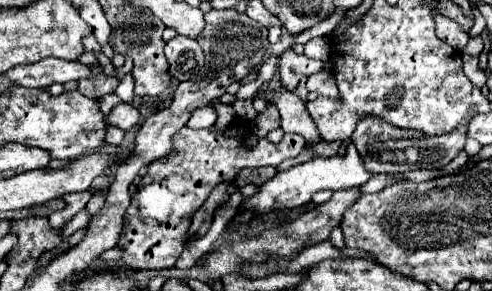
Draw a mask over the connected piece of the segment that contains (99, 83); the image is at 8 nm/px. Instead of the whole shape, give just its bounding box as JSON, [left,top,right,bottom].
[77,68,117,100]

